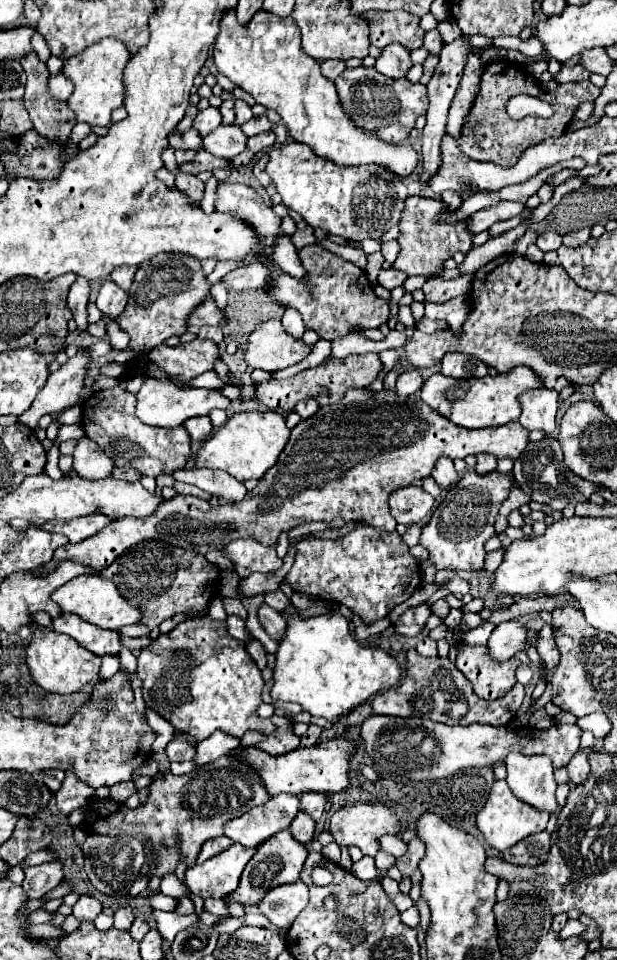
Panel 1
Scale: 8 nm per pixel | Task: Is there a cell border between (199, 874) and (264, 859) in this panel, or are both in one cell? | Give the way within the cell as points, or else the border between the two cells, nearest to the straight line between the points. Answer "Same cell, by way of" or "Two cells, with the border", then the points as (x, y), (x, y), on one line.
Two cells, with the border (223, 899), (227, 894), (238, 888), (240, 877), (248, 861), (256, 854), (257, 847)

